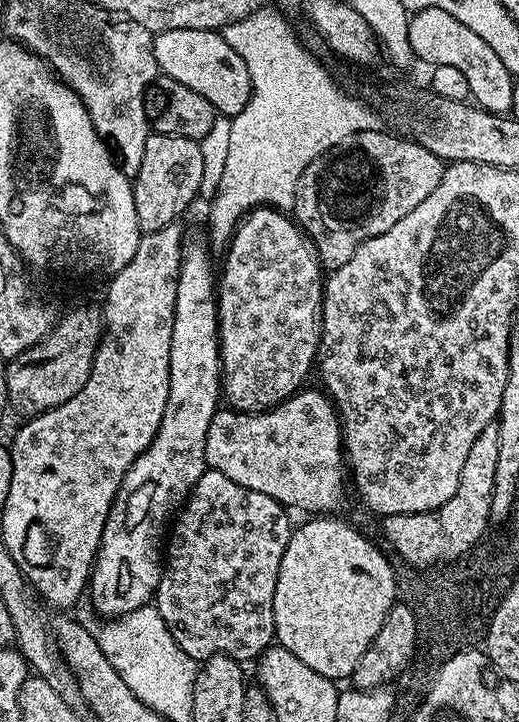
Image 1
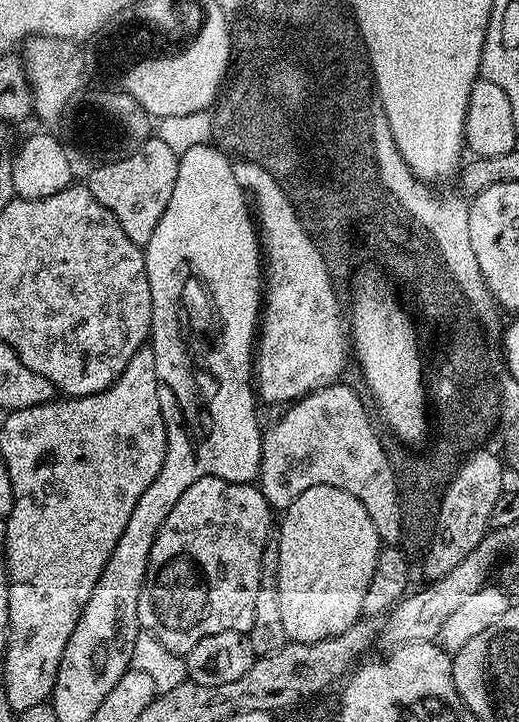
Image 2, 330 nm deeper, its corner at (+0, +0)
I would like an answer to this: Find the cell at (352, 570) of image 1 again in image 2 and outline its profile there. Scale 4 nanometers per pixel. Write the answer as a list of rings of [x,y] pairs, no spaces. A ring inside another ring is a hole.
[[[310,486],[297,500],[283,513],[284,521],[278,524],[278,543],[280,545],[280,565],[276,575],[276,585],[278,586],[278,606],[282,610],[282,622],[286,629],[289,641],[298,644],[313,644],[319,640],[325,640],[331,636],[336,636],[344,632],[362,616],[362,598],[366,598],[366,586],[370,586],[370,578],[374,578],[374,566],[378,562],[378,554],[382,547],[382,541],[378,530],[374,530],[374,522],[370,522],[370,514],[366,514],[366,506],[358,502],[346,490],[338,490],[334,486]]]

